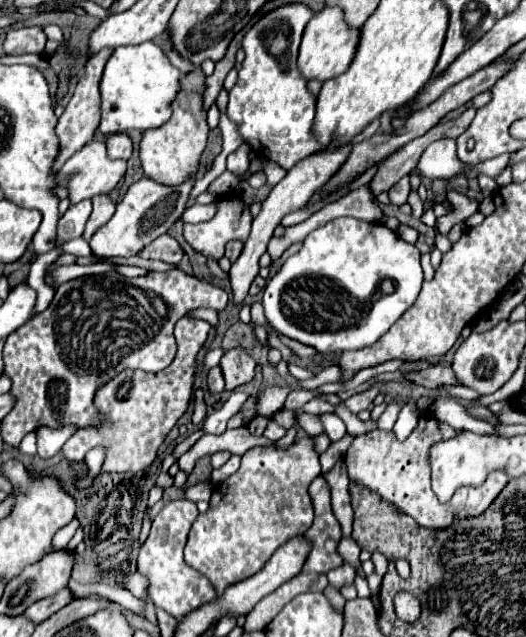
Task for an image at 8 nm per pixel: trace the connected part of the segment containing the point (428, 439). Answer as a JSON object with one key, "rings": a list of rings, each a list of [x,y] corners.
{"rings":[[[431,413],[419,419],[417,429],[405,441],[397,441],[391,431],[373,429],[365,435],[355,437],[345,453],[349,479],[379,493],[387,503],[391,503],[395,509],[401,509],[401,513],[407,513],[427,529],[445,529],[455,521],[463,521],[463,517],[477,517],[477,513],[483,513],[483,509],[487,509],[495,501],[509,479],[507,475],[503,475],[503,471],[493,471],[483,485],[461,487],[455,491],[449,503],[439,503],[431,489],[431,469],[427,463],[427,455],[433,443],[449,439],[453,435],[455,429],[447,423],[437,421]]]}

